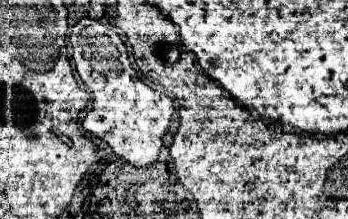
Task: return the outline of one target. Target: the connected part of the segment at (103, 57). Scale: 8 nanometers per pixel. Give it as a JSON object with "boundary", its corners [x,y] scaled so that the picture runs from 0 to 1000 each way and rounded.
{"boundary":[[[239,73],[221,128],[233,155],[204,174],[210,274],[233,365],[267,429],[267,502],[244,530],[239,584],[256,612],[302,639],[319,685],[376,758],[440,758],[457,731],[468,621],[480,612],[497,548],[497,457],[457,411],[434,411],[422,384],[388,356],[365,219],[353,183],[319,137],[319,119]]]}

